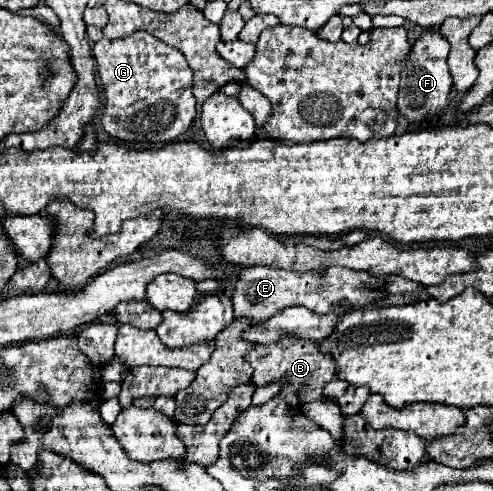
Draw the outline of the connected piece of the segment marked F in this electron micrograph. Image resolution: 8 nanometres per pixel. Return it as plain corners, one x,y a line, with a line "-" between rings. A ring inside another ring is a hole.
426,32
416,38
412,46
412,56
402,70
400,90
398,90
398,112
410,122
422,122
432,116
438,116
448,108
448,96
452,90
452,78
446,64
450,44
442,38
440,32

